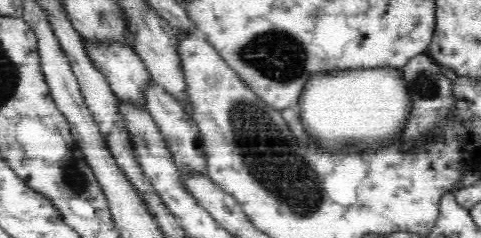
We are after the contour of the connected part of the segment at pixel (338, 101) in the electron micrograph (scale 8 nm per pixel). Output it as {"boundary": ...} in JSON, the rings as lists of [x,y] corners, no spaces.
{"boundary":[[[386,70],[381,72],[337,72],[333,76],[317,75],[311,83],[305,87],[298,105],[301,107],[301,120],[313,136],[321,140],[321,146],[341,146],[351,142],[373,142],[373,144],[389,144],[389,140],[379,138],[391,138],[401,124],[405,122],[406,113],[409,112],[409,97],[405,90],[405,83],[401,79],[399,70]]]}

